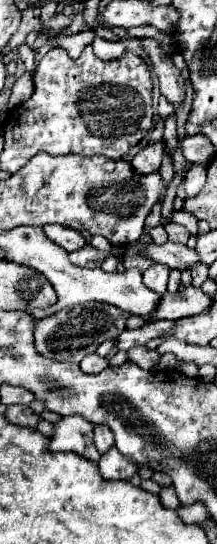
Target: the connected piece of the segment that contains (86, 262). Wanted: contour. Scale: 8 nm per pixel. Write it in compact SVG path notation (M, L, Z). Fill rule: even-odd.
M90 244L72 252L70 254L70 260L76 264L76 266L82 266L82 268L100 268L100 264L104 262L104 254L100 254L96 248L92 248Z

